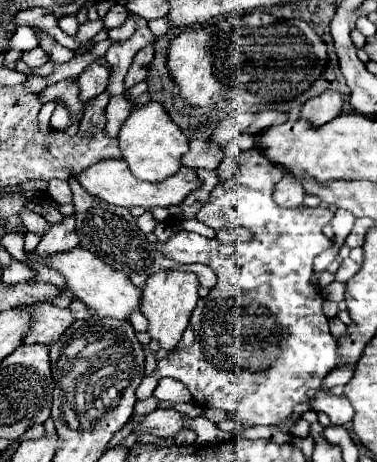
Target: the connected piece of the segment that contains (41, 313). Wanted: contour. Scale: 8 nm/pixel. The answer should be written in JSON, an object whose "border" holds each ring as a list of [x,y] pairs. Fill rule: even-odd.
{"border":[[[52,303],[38,305],[34,309],[34,329],[30,331],[28,343],[44,343],[50,345],[60,341],[66,329],[74,323],[74,313],[70,309],[54,307]]]}

